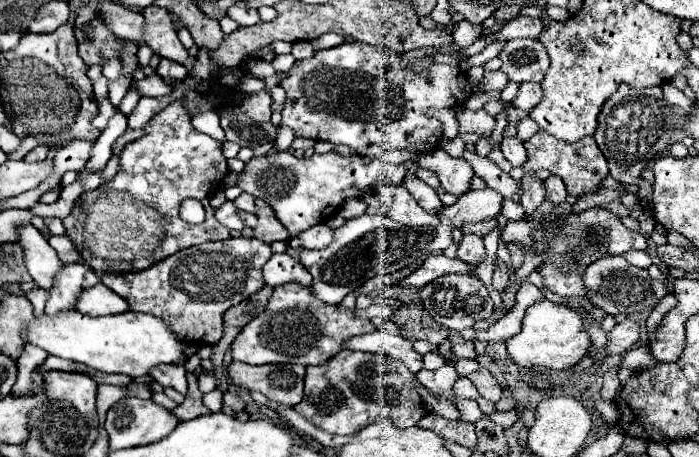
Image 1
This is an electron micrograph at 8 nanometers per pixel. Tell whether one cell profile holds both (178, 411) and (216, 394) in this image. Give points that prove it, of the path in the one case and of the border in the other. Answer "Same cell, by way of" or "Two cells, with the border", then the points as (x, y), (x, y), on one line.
Two cells, with the border (204, 394), (202, 397), (202, 401), (204, 403), (204, 406), (206, 406), (206, 408), (210, 410), (210, 413)

